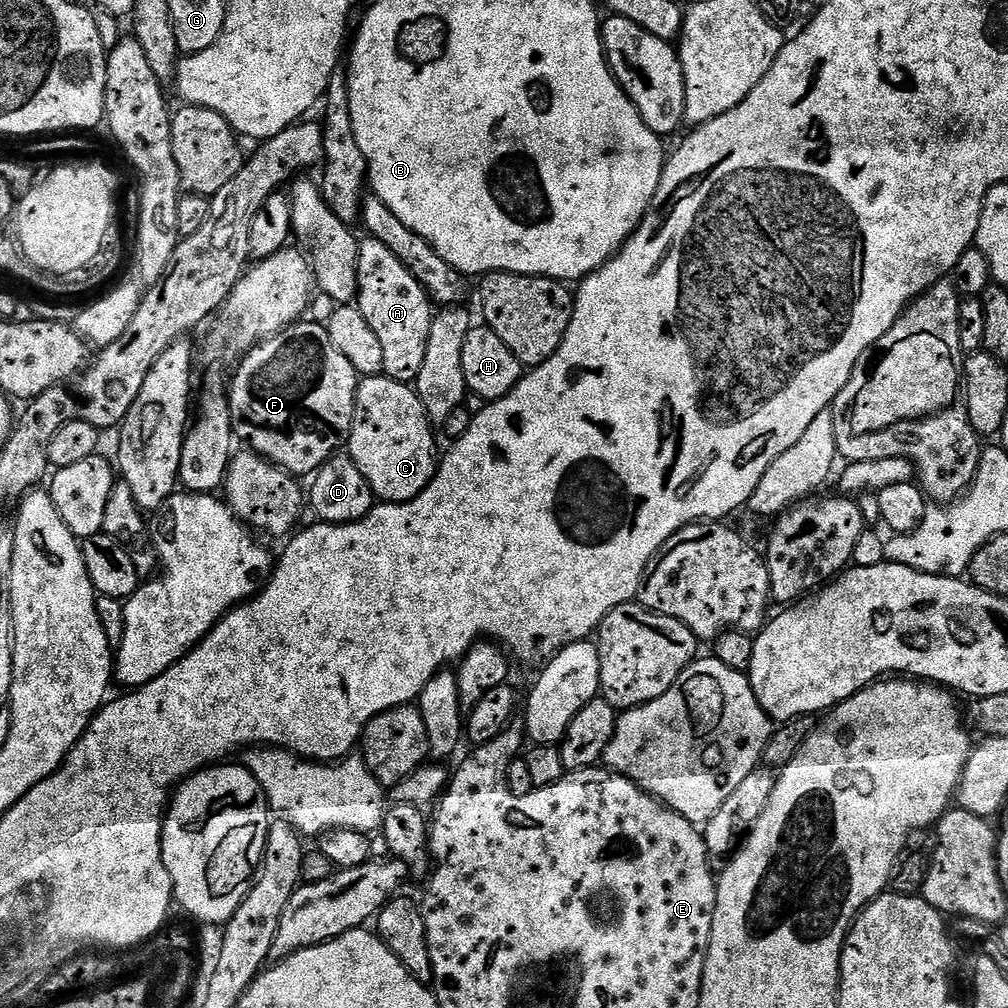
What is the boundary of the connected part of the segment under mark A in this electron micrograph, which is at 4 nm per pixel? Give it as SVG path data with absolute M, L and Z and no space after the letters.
M371 238L360 240L358 250L358 286L355 303L362 318L370 322L370 330L378 334L382 342L383 375L406 385L411 385L422 374L422 362L426 359L426 342L430 338L430 326L434 305L426 290L402 266L402 262L382 242Z

